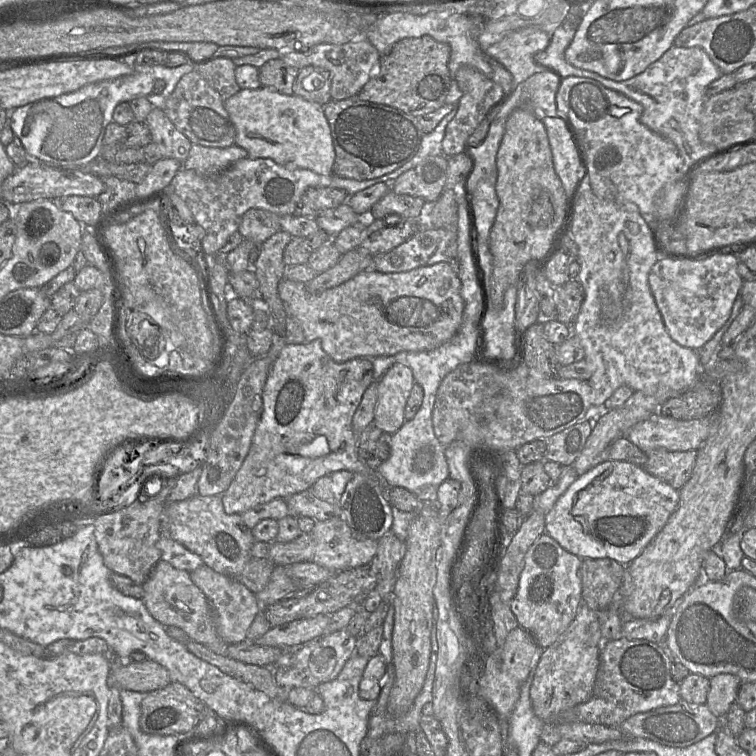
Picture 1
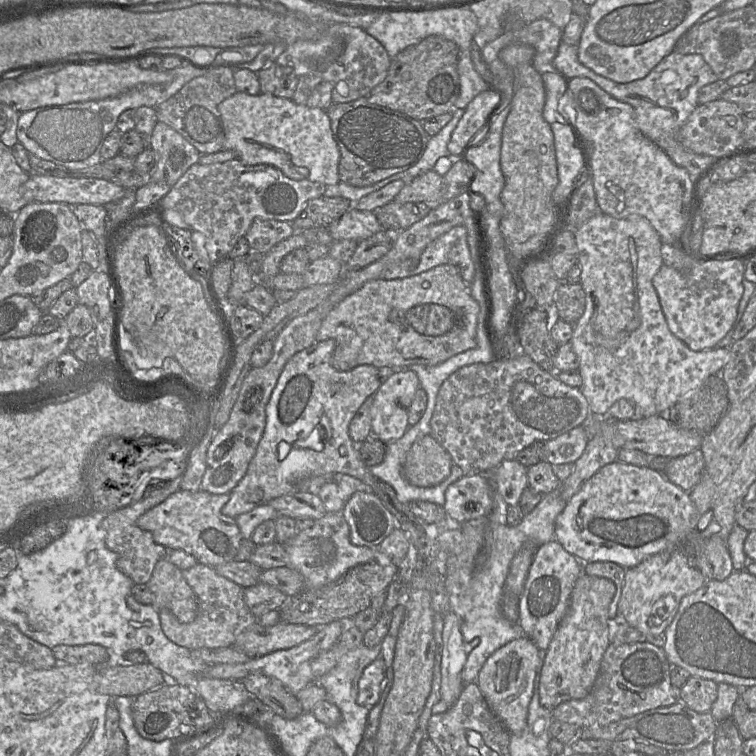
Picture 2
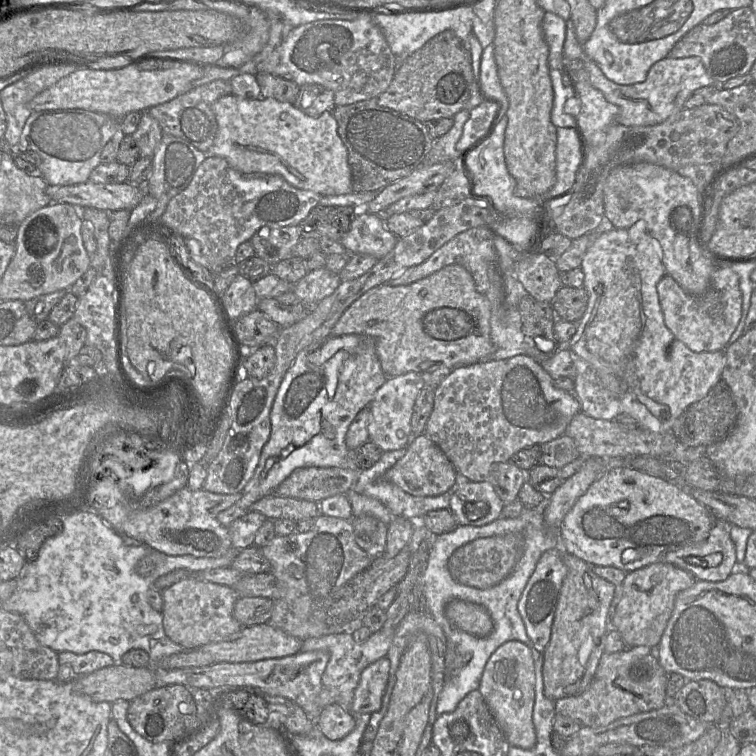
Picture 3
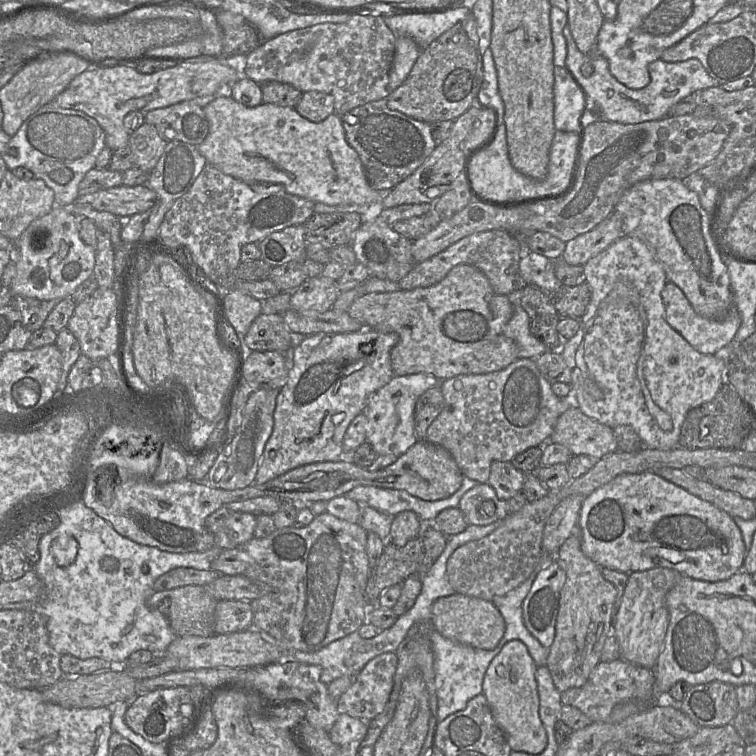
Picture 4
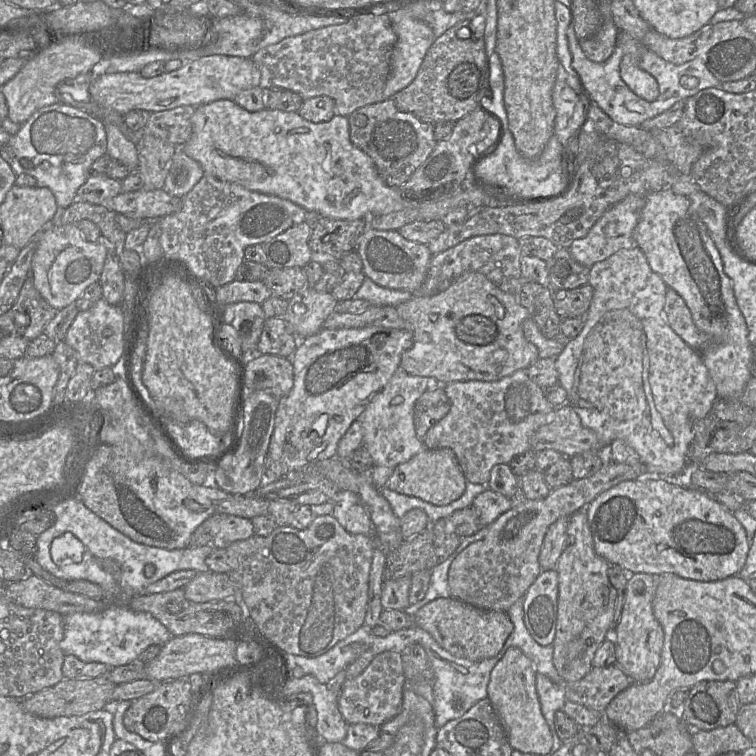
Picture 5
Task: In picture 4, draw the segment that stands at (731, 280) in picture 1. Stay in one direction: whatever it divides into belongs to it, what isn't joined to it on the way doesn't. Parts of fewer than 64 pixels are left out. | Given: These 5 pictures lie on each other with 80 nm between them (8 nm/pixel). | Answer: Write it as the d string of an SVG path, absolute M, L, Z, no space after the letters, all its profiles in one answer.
M667 281L661 291L661 298L667 323L700 353L714 355L731 343L740 327L741 316L734 304L722 318L710 319L702 317L695 312L681 289L670 281Z

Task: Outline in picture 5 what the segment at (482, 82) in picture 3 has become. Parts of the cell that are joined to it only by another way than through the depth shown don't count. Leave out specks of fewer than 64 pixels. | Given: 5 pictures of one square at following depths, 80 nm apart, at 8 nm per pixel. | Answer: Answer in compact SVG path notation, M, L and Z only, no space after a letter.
M495 46L493 47L493 53L488 56L488 59L489 59L489 88L486 89L485 94L480 99L480 107L482 107L485 111L490 113L490 116L493 119L497 119L501 121L501 124L504 125L505 128L509 128L507 111L504 104L503 68L502 68L501 60L498 54L495 52Z

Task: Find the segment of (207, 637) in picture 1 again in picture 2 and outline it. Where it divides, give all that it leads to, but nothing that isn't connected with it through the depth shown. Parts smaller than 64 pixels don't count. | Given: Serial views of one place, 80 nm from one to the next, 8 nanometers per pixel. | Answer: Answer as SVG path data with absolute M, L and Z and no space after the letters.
M163 558L153 570L147 588L154 595L156 611L169 609L182 623L192 622L198 613L197 598L183 577L183 571Z

